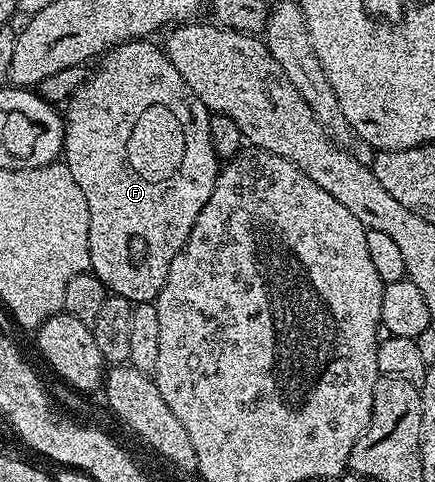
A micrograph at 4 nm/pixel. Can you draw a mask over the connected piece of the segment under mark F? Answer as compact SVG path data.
M136 40L122 42L114 50L102 55L98 63L99 71L92 73L87 82L81 84L74 95L65 103L65 117L63 120L63 153L65 165L69 172L73 172L73 180L77 180L77 188L85 192L85 204L89 204L89 260L90 273L96 274L107 286L112 294L120 294L129 299L132 304L137 302L154 302L159 297L161 288L167 279L169 264L173 264L173 256L177 256L179 249L187 243L189 232L201 212L205 208L205 200L215 187L215 181L221 169L221 159L215 154L211 139L211 114L207 106L193 96L193 88L181 80L181 72L173 68L173 64L158 45L151 40Z

